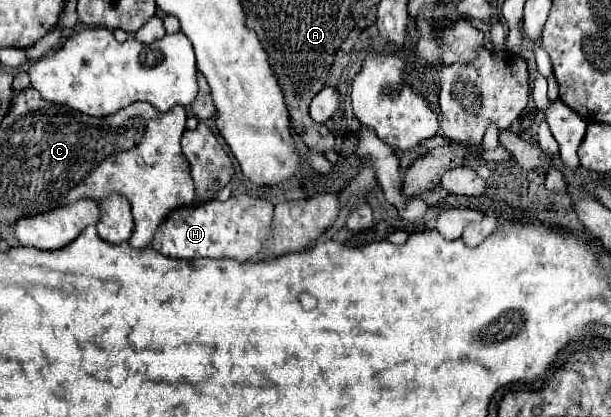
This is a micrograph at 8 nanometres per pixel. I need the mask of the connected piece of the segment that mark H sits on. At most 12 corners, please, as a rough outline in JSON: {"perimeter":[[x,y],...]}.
{"perimeter":[[254,195],[174,211],[152,247],[176,259],[248,261],[272,235]]}

